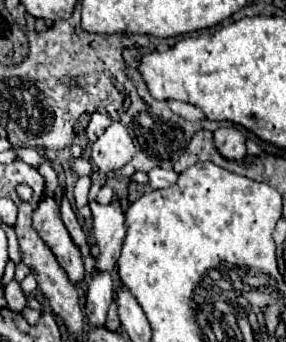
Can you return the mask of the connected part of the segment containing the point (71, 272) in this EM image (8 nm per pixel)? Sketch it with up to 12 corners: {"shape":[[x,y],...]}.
{"shape":[[45,195],[33,229],[49,245],[71,283],[83,279],[79,247]]}

